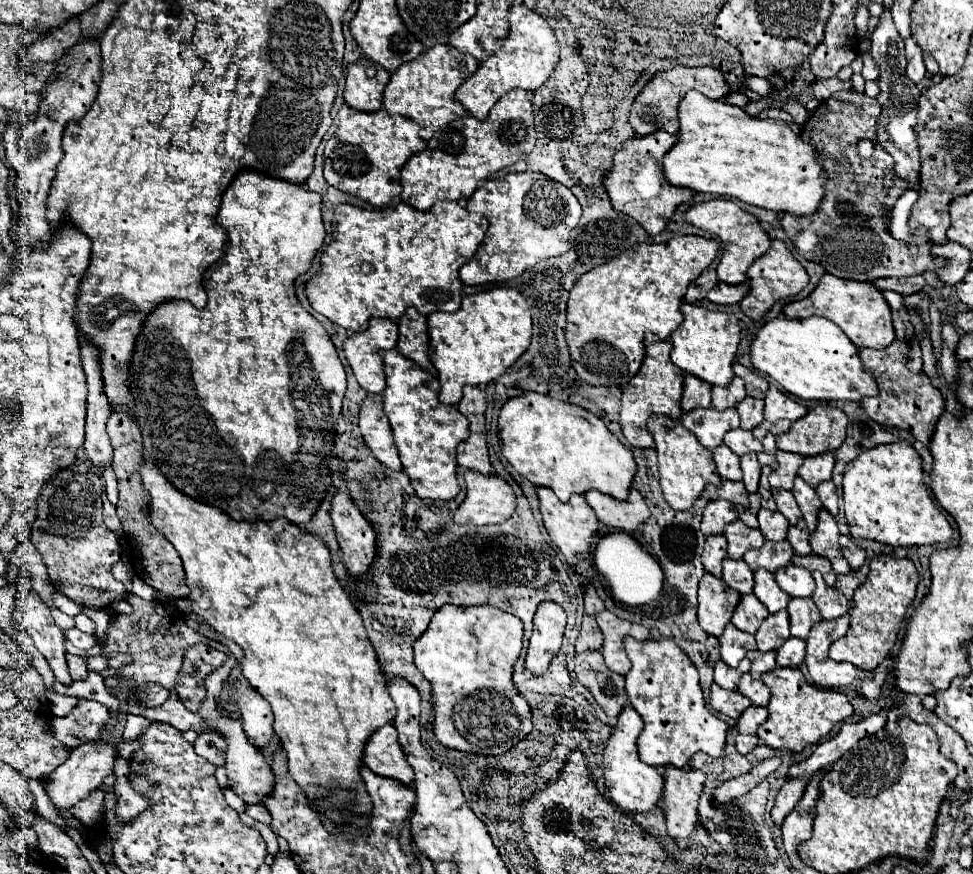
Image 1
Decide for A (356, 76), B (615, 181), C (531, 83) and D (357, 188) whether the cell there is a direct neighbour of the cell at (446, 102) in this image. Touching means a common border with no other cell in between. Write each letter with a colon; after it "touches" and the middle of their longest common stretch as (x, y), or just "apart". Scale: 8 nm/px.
A: touches (384, 90)
B: apart
C: touches (458, 88)
D: touches (400, 115)

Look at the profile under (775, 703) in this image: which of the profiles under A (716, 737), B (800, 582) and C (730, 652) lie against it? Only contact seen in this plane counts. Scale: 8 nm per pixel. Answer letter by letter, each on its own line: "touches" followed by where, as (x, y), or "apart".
A: apart
B: apart
C: apart

